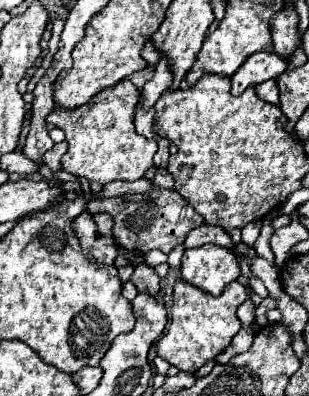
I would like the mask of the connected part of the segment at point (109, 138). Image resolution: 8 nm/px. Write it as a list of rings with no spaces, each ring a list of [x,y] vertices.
[[[121,80],[115,84],[115,88],[111,90],[103,90],[101,94],[97,94],[93,98],[93,102],[87,102],[71,112],[65,110],[53,110],[46,118],[46,122],[61,128],[67,134],[67,144],[69,150],[61,160],[63,170],[67,170],[69,174],[75,176],[83,176],[87,180],[95,180],[99,184],[107,184],[113,180],[139,180],[143,178],[143,174],[153,166],[153,156],[157,152],[157,142],[155,140],[147,140],[143,136],[139,136],[135,132],[135,104],[139,100],[139,90],[129,82],[129,80]]]

